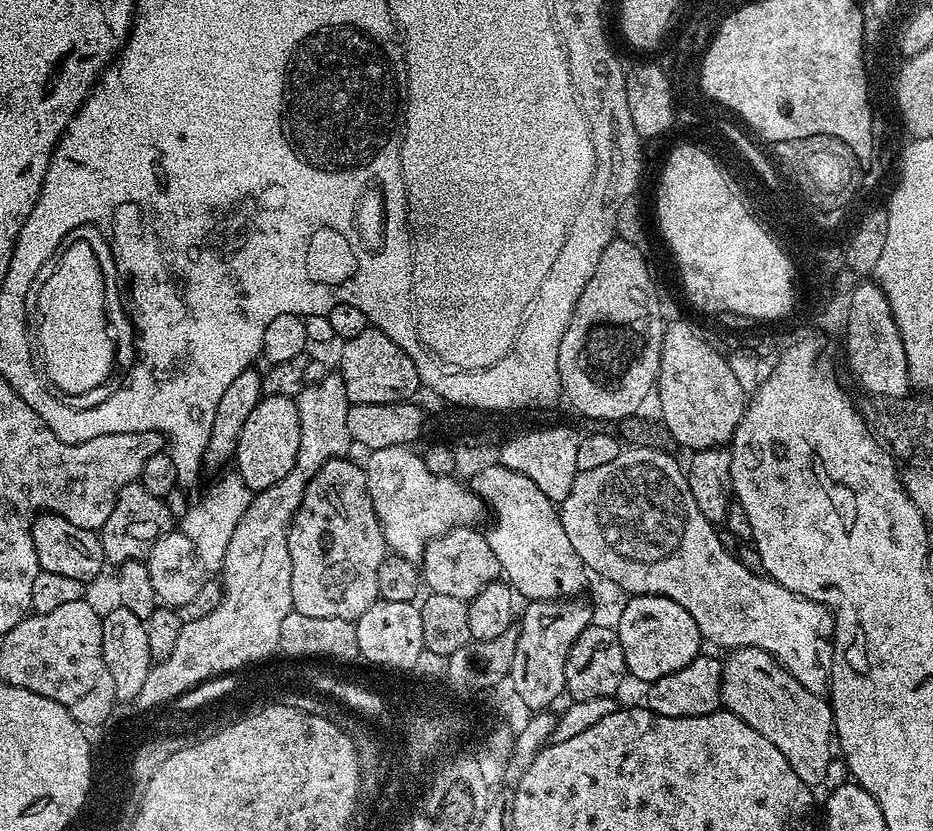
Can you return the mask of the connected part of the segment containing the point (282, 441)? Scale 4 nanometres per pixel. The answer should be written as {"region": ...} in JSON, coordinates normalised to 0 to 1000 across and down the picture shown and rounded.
{"region":[[[283,477],[268,493],[268,501],[257,519],[253,533],[252,567],[271,593],[283,592],[289,585],[302,580],[319,551],[322,504],[316,480],[312,477]]]}

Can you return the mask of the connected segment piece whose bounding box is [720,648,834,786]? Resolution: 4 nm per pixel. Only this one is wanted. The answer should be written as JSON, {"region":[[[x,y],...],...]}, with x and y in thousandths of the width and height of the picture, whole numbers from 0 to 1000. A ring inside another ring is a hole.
{"region":[[[790,780],[779,786],[780,795],[775,795],[772,806],[772,845],[779,856],[786,857],[800,874],[812,878],[817,888],[822,888],[834,903],[838,903],[838,912],[847,917],[851,931],[860,936],[867,946],[879,946],[883,942],[885,922],[894,913],[894,868],[891,846],[883,838],[875,838],[855,816],[851,816],[840,803],[816,780]]]}

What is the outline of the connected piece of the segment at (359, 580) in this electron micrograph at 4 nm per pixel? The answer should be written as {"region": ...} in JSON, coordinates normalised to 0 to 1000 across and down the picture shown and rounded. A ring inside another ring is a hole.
{"region":[[[357,551],[352,554],[341,570],[328,585],[322,611],[313,620],[313,629],[309,633],[309,657],[311,659],[311,710],[313,711],[313,729],[316,735],[328,739],[332,744],[367,744],[380,748],[398,727],[405,721],[405,681],[409,681],[409,671],[414,667],[412,638],[407,634],[405,623],[401,619],[399,600],[394,593],[394,570],[389,562],[386,563],[377,551]]]}

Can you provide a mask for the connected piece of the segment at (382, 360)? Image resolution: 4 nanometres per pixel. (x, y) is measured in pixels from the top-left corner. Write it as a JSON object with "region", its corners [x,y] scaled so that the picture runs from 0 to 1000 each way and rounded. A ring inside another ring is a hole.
{"region":[[[395,392],[384,407],[368,410],[362,446],[371,465],[371,479],[378,486],[432,486],[441,483],[452,463],[444,436],[414,402]]]}

